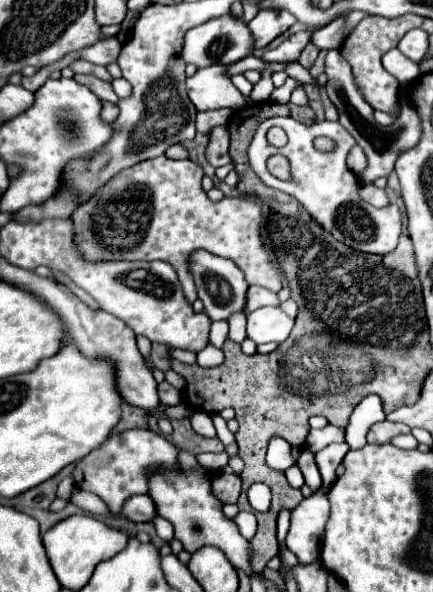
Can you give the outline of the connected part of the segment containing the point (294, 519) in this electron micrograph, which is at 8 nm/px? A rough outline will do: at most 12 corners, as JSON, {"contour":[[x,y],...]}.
{"contour":[[321,488],[291,510],[285,544],[319,560],[329,500]]}

